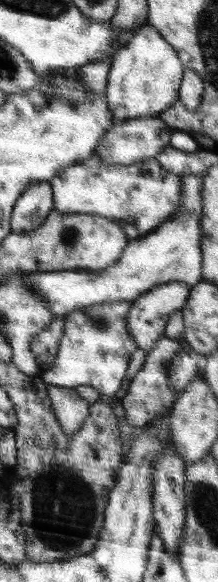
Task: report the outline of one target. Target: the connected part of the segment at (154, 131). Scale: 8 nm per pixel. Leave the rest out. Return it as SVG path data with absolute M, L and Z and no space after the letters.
M158 116L116 122L97 145L94 155L111 164L127 166L141 160L149 160L157 157L162 149L169 145L174 131L175 128L161 121Z

